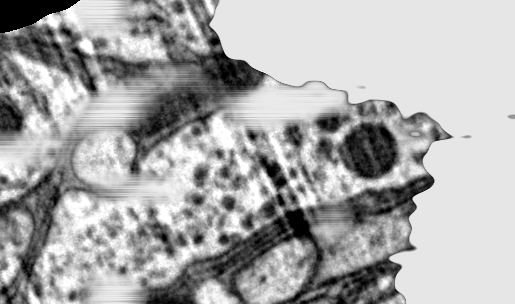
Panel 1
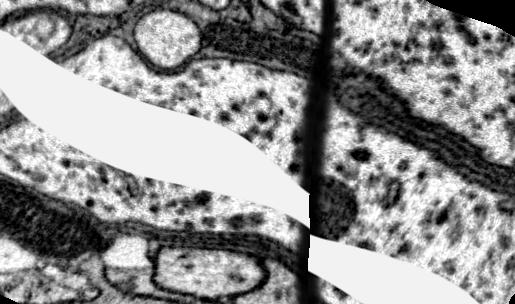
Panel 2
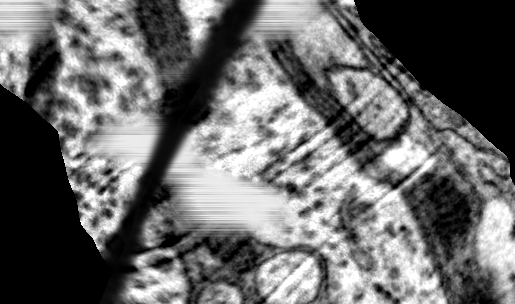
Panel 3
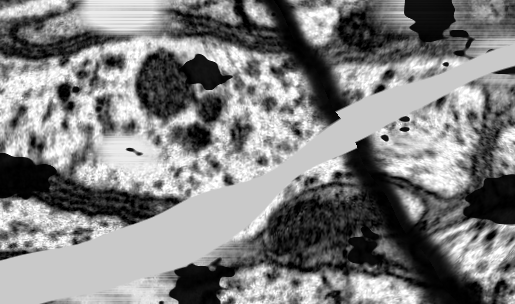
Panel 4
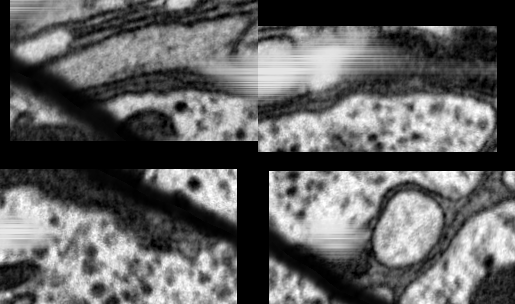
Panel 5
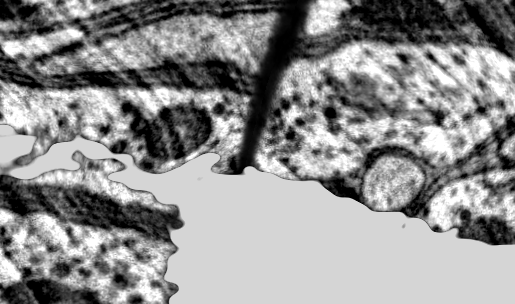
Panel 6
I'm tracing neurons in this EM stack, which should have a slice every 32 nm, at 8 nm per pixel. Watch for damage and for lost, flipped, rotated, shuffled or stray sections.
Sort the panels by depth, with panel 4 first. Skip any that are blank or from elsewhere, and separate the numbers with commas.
4, 1, 2, 5, 6, 3

